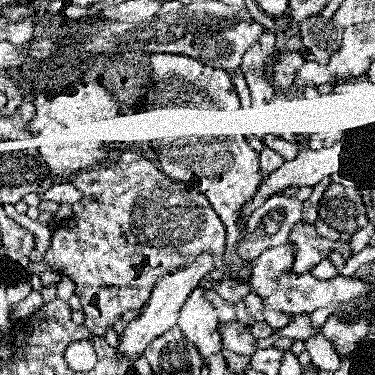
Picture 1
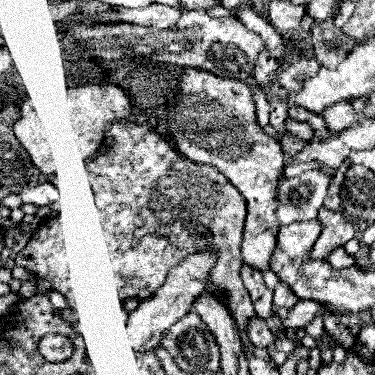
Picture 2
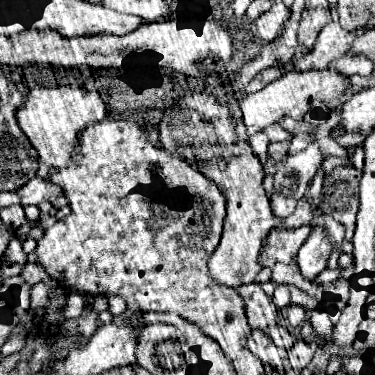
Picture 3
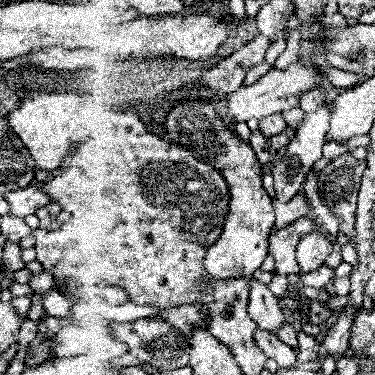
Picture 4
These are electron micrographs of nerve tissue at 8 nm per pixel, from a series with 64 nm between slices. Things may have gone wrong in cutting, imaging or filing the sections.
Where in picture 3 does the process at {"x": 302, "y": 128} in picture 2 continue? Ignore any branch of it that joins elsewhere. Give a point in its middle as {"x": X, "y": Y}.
{"x": 277, "y": 135}

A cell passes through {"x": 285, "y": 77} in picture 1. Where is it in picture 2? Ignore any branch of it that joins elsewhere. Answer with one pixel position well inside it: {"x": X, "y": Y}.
{"x": 293, "y": 77}

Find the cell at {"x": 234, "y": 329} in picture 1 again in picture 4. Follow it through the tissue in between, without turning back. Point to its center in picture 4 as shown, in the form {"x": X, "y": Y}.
{"x": 267, "y": 341}

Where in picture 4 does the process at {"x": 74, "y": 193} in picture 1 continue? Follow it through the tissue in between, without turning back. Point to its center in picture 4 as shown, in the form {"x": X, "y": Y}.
{"x": 25, "y": 203}

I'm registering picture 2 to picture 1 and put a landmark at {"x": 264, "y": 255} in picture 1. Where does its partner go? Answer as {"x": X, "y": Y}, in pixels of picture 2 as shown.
{"x": 283, "y": 233}

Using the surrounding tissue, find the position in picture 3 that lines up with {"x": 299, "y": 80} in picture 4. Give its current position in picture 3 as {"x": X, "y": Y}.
{"x": 299, "y": 88}

